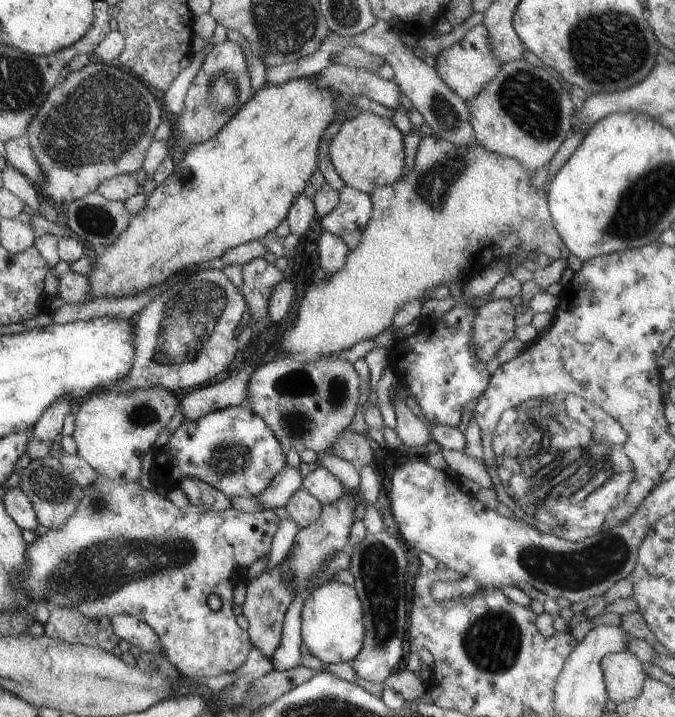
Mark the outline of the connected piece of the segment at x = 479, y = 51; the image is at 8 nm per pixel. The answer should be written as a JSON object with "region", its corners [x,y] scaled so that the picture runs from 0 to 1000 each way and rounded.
{"region":[[[716,32],[696,39],[681,59],[670,61],[652,73],[646,82],[644,98],[659,117],[687,141],[705,135],[714,123],[724,117],[742,98],[745,89],[730,75],[726,42]]]}

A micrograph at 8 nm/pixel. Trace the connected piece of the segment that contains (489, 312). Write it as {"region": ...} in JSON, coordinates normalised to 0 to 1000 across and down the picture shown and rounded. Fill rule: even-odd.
{"region":[[[754,417],[724,420],[707,431],[701,452],[701,494],[721,506],[761,470],[766,435]]]}

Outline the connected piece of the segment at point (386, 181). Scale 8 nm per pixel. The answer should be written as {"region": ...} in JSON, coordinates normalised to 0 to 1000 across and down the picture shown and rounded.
{"region":[[[539,155],[532,160],[523,158],[521,163],[507,173],[504,184],[498,187],[498,192],[492,195],[492,201],[489,202],[493,232],[516,261],[551,271],[560,259],[582,257],[600,241],[599,195],[600,191],[587,179],[581,166],[557,160],[547,155]]]}

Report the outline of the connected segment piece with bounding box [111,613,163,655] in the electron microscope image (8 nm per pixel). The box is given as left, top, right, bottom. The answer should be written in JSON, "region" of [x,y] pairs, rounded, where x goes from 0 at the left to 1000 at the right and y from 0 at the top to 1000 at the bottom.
{"region":[[[188,855],[167,858],[164,870],[170,887],[203,901],[210,909],[240,912],[240,901],[234,887],[204,862]]]}

